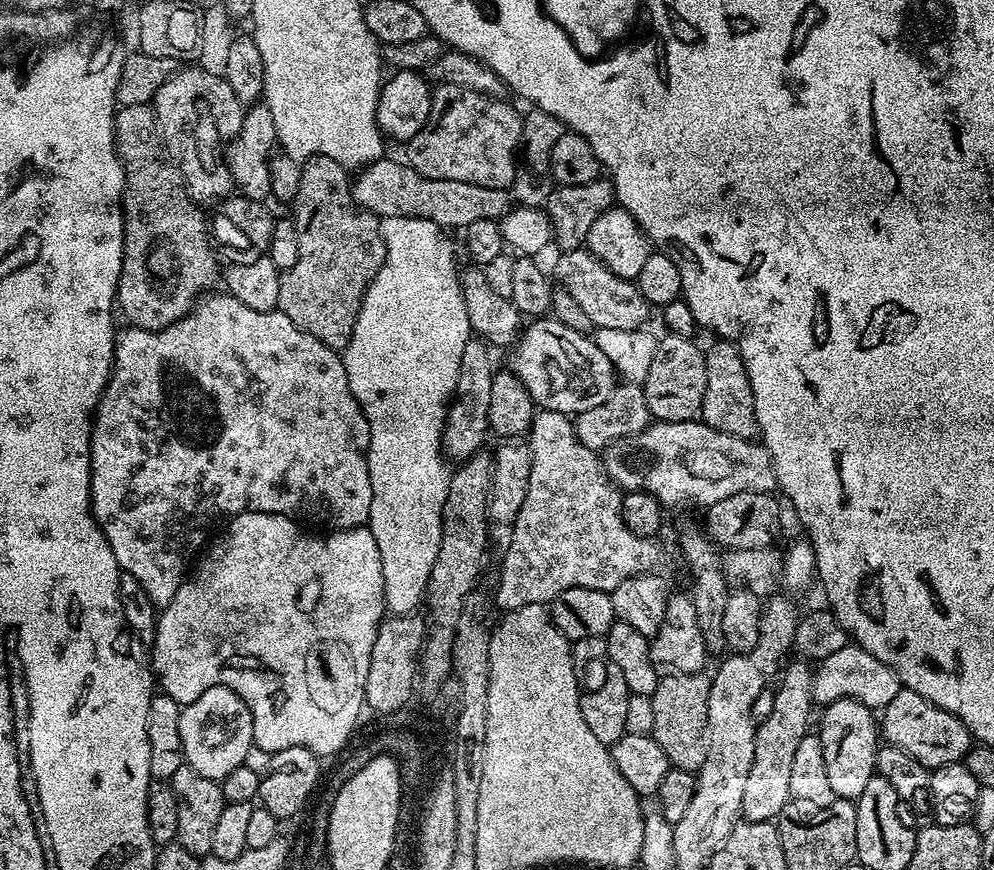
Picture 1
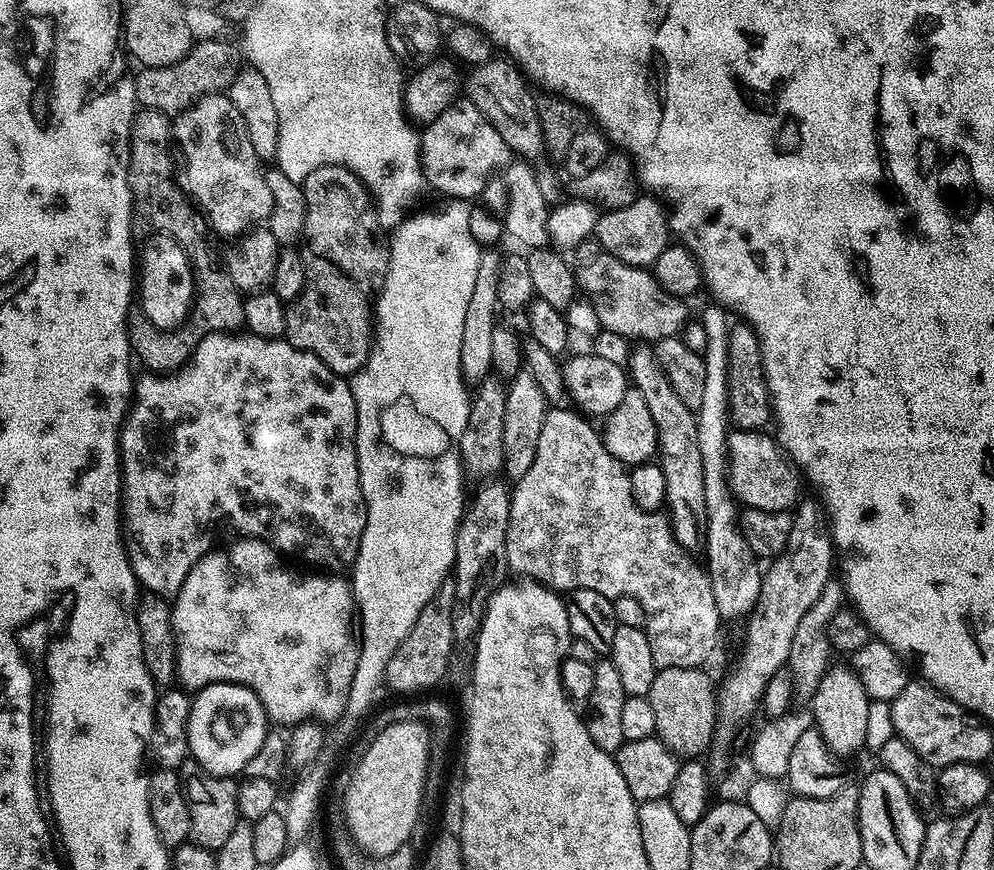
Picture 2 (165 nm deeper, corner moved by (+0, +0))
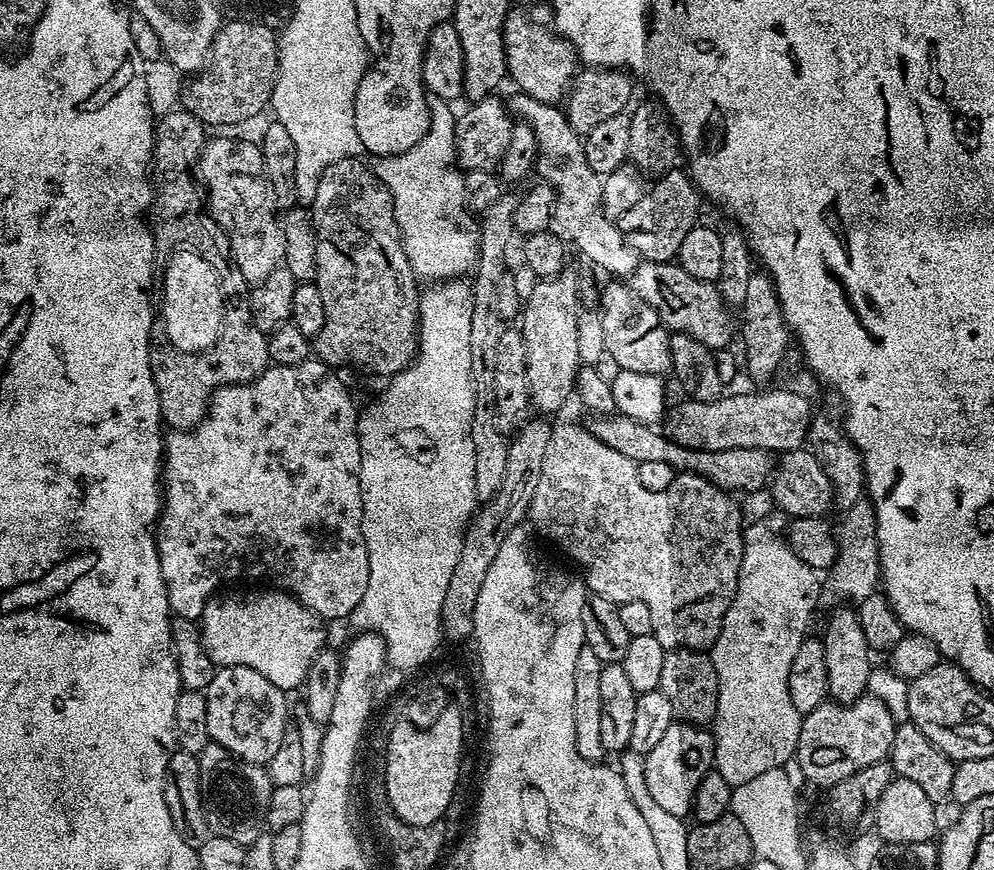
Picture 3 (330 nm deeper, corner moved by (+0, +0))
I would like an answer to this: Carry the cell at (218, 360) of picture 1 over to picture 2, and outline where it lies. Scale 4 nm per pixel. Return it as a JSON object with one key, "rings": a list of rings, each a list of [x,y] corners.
{"rings":[[[239,331],[209,332],[206,338],[202,338],[202,342],[198,342],[198,346],[192,351],[192,357],[190,357],[181,368],[176,369],[175,372],[144,374],[141,380],[139,377],[139,379],[135,381],[132,403],[129,407],[128,415],[125,416],[124,422],[120,426],[120,502],[122,505],[124,548],[128,552],[128,561],[136,575],[137,585],[139,585],[141,589],[147,590],[149,593],[158,597],[176,597],[178,590],[182,590],[182,582],[186,582],[186,574],[190,574],[190,570],[194,570],[196,563],[198,563],[207,552],[213,551],[214,545],[217,543],[215,540],[219,538],[220,532],[236,532],[232,534],[240,538],[267,540],[277,552],[281,554],[293,552],[294,555],[301,556],[302,559],[309,560],[312,564],[321,564],[321,566],[324,567],[321,569],[324,570],[347,569],[356,562],[356,555],[362,542],[362,534],[366,530],[366,502],[364,501],[362,486],[358,478],[358,457],[356,457],[356,403],[354,402],[351,383],[349,383],[345,377],[334,374],[334,370],[330,370],[330,366],[326,366],[326,362],[322,362],[314,354],[298,350],[293,344],[288,343],[288,341],[283,338],[267,340],[261,336],[241,334]]]}

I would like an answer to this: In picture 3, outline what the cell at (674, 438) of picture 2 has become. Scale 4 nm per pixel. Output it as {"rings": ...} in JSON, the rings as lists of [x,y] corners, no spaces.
{"rings":[[[608,282],[600,292],[598,311],[602,320],[604,350],[607,359],[612,359],[617,369],[626,372],[641,372],[651,376],[667,377],[672,371],[667,328],[660,323],[658,314],[631,286],[624,282]]]}

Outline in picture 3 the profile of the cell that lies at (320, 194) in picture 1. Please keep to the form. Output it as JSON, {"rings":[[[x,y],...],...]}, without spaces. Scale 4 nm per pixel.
{"rings":[[[347,156],[338,162],[324,168],[322,178],[318,178],[318,190],[314,190],[314,198],[310,205],[313,218],[313,232],[316,239],[316,269],[314,283],[322,294],[323,307],[326,309],[326,320],[322,322],[322,330],[311,341],[310,348],[315,359],[328,365],[333,370],[340,368],[365,368],[368,372],[377,372],[383,378],[390,378],[397,372],[408,367],[416,358],[418,351],[418,333],[420,330],[420,293],[416,288],[418,277],[413,272],[410,262],[406,258],[404,243],[400,237],[400,227],[394,214],[394,198],[390,198],[390,190],[376,177],[375,171],[363,164],[363,159]]]}

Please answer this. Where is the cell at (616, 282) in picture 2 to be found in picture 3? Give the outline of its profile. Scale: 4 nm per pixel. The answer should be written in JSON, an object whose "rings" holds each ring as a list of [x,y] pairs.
{"rings":[[[642,262],[632,272],[630,286],[634,290],[634,294],[638,294],[638,298],[642,298],[642,302],[646,302],[656,311],[660,323],[668,329],[669,333],[681,332],[713,350],[727,349],[729,347],[727,344],[731,342],[732,336],[734,340],[734,316],[733,313],[732,316],[728,313],[731,312],[729,305],[725,304],[724,299],[720,296],[719,287],[713,281],[699,280],[691,274],[686,274],[686,270],[682,270],[679,263]]]}

